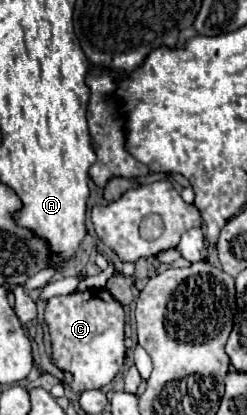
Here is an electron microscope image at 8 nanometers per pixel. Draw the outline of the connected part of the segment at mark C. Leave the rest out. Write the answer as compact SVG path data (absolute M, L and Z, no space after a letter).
M105 288L51 298L45 306L45 322L51 336L51 362L71 374L69 388L73 392L103 388L121 370L125 360L125 310Z

